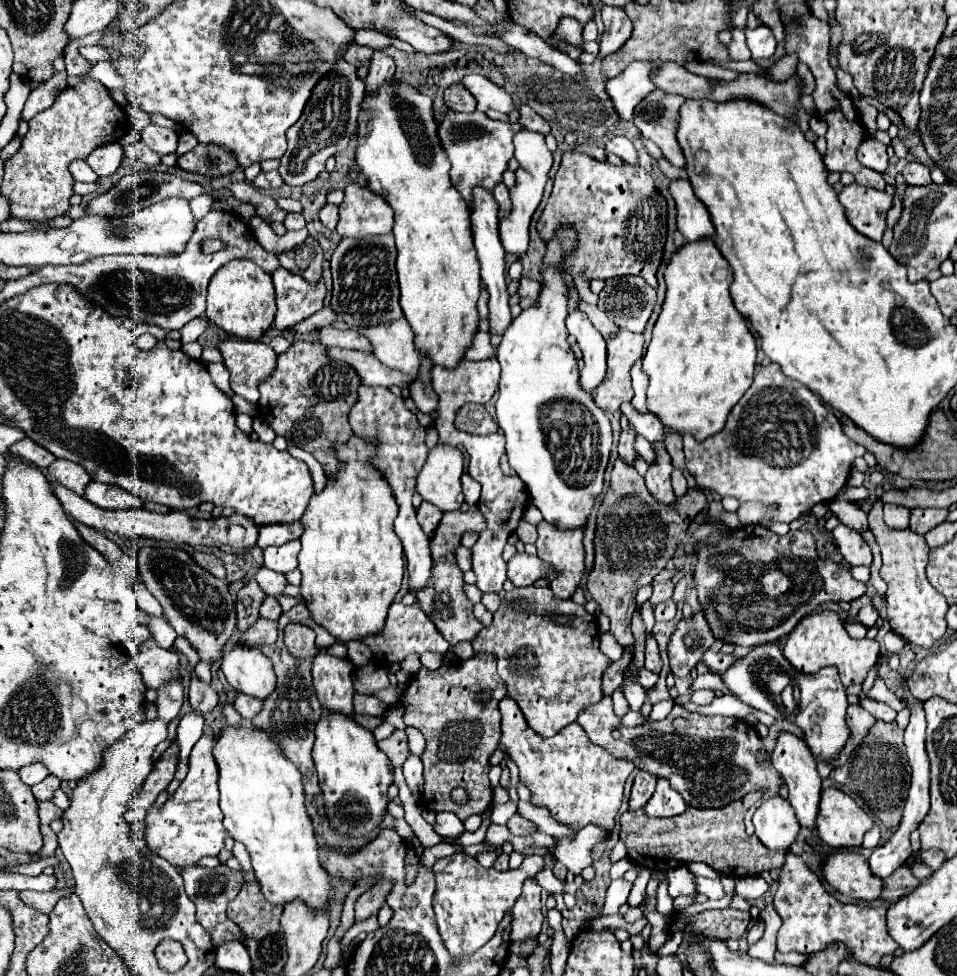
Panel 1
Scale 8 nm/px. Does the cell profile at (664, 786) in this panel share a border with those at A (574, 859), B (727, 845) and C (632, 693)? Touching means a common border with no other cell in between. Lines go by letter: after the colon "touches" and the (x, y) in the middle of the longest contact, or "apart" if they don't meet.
A: apart
B: touches (664, 817)
C: apart

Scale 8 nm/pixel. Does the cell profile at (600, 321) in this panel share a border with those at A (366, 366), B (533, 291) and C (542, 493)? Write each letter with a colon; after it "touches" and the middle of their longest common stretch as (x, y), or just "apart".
A: apart
B: apart
C: touches (591, 322)

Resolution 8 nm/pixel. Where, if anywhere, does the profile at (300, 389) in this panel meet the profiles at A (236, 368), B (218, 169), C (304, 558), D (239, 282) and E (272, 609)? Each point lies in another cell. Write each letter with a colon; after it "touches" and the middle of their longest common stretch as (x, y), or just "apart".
A: touches (263, 380)
B: apart
C: touches (338, 457)
D: apart
E: apart

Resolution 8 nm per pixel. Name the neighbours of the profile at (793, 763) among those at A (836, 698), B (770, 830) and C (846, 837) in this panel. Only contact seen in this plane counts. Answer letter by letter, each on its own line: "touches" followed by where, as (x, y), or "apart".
A: touches (813, 758)
B: touches (793, 812)
C: touches (818, 809)

